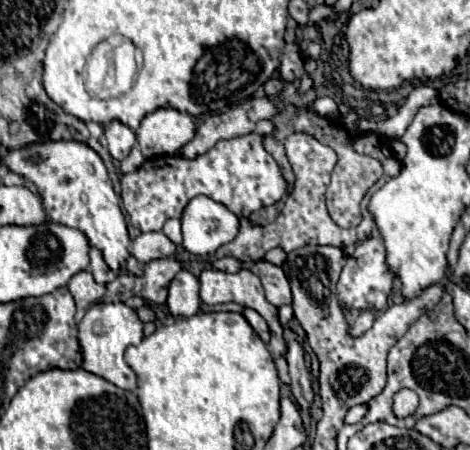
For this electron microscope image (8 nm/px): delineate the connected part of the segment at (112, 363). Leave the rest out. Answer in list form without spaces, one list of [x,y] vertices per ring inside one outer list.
[[[94,304],[78,324],[78,340],[84,356],[82,368],[116,384],[122,390],[136,390],[136,374],[126,364],[124,352],[130,344],[142,342],[142,328],[144,324],[140,322],[136,310],[128,308],[126,304]]]

